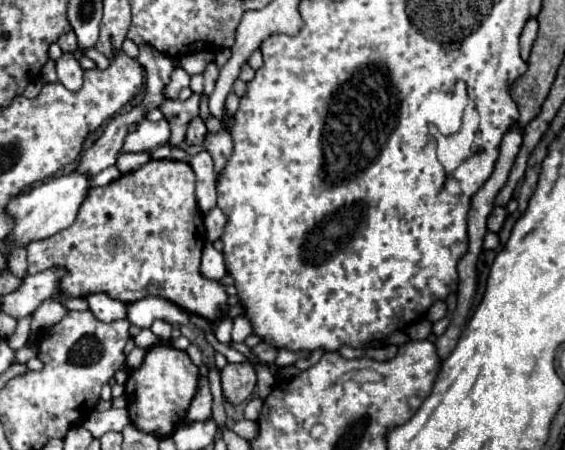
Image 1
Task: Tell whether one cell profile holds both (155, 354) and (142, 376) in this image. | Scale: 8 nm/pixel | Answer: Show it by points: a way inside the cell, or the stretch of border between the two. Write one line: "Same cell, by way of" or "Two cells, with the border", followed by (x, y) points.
Same cell, by way of (157, 370)

